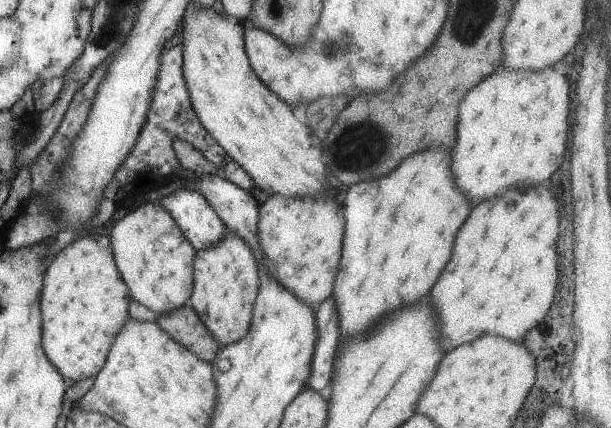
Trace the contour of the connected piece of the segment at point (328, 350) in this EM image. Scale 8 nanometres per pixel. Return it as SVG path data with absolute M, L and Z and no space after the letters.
M331 296L319 302L314 310L316 323L316 340L314 352L310 363L310 374L303 389L315 389L321 391L325 385L329 385L331 377L331 363L337 347L337 315L335 315L335 303Z

